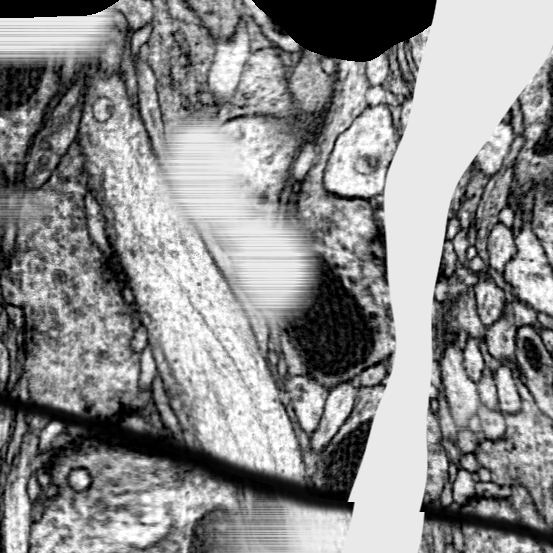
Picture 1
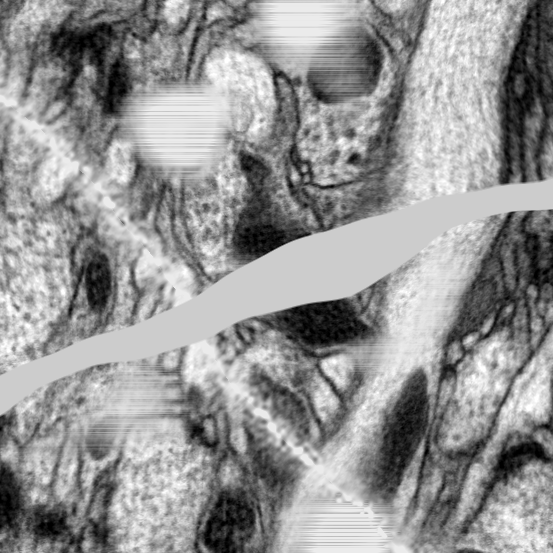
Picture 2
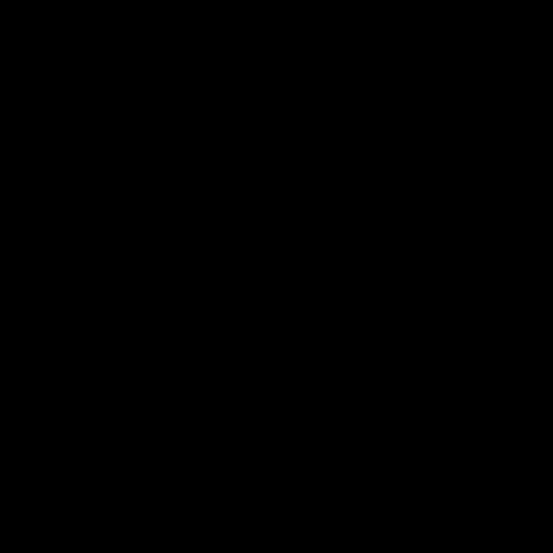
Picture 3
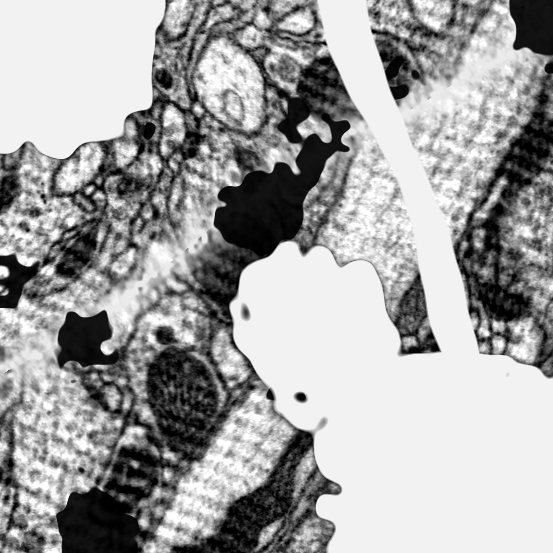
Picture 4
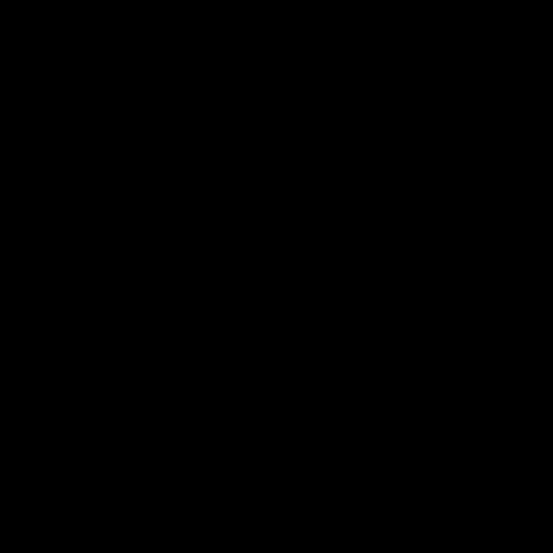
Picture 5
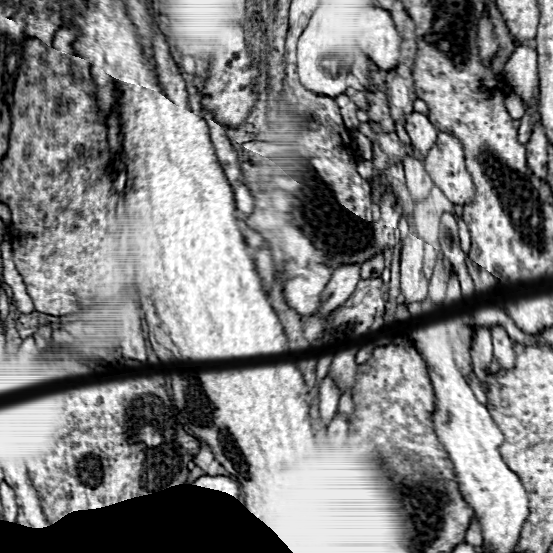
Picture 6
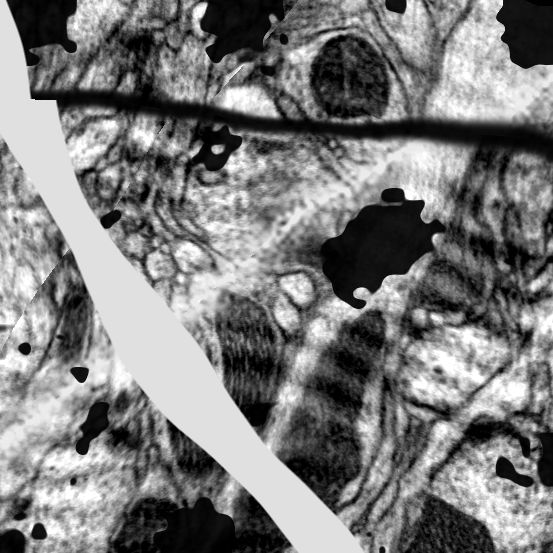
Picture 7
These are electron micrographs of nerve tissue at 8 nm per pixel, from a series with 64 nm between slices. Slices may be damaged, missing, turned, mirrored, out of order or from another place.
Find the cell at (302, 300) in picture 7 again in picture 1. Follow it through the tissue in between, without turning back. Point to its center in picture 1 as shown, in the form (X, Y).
(309, 400)

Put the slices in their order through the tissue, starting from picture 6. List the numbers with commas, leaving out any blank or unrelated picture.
6, 1, 4, 2, 7

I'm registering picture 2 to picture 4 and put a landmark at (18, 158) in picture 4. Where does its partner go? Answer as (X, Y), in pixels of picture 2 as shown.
(0, 165)

